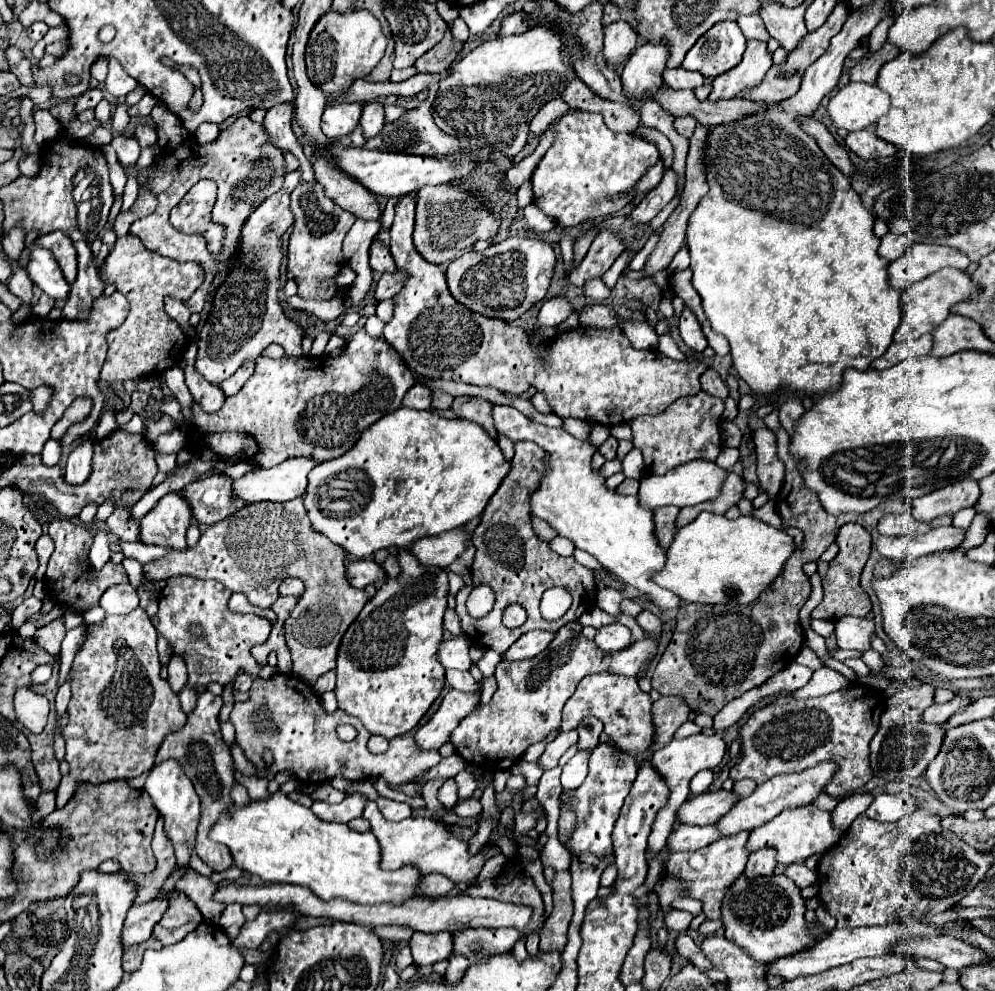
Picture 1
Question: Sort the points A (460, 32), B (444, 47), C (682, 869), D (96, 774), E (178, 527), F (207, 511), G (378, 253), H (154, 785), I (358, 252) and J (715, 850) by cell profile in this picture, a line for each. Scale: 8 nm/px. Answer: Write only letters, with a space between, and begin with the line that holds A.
A
B
C J
D
E
F
G
H
I

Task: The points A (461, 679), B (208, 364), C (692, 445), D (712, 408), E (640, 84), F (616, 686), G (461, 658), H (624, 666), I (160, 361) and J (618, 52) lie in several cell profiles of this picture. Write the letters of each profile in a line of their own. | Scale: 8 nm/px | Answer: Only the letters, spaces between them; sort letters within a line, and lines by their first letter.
A
B
C D
E
F
G
H
I
J

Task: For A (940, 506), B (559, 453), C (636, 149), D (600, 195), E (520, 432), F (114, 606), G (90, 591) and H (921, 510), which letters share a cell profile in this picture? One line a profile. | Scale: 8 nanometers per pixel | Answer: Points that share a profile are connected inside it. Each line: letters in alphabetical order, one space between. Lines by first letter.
A H
B E
C D
F
G

